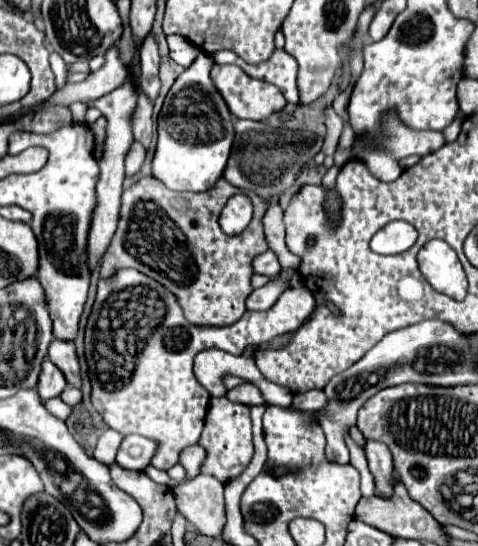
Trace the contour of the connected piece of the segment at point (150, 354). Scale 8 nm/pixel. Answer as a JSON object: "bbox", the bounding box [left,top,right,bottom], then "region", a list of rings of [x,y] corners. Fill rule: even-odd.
{"bbox":[85,269,315,471],"region":[[[123,269],[111,279],[103,279],[97,285],[97,297],[93,303],[93,311],[89,315],[85,327],[85,359],[87,373],[91,381],[91,403],[103,417],[103,421],[117,433],[137,433],[157,443],[151,465],[167,471],[179,459],[179,451],[187,445],[195,445],[199,441],[203,419],[207,413],[209,393],[197,383],[193,375],[193,357],[203,349],[223,349],[231,355],[241,355],[241,351],[255,343],[263,345],[277,335],[293,333],[301,327],[301,323],[309,317],[315,307],[313,295],[305,285],[289,287],[277,303],[269,311],[245,311],[245,315],[233,325],[225,327],[205,327],[193,325],[183,317],[181,307],[175,303],[175,297],[169,293],[169,307],[165,309],[163,321],[149,333],[143,349],[133,357],[133,363],[123,363],[123,351],[115,349],[115,337],[107,337],[113,327],[105,325],[105,303],[111,293],[119,293],[127,287],[143,285],[153,289],[161,301],[165,297],[165,289],[153,279],[145,277],[135,269]],[[169,341],[169,349],[167,349]]]}

